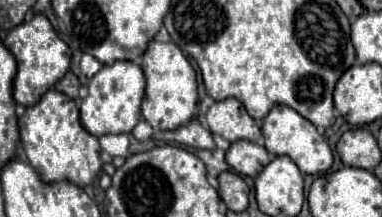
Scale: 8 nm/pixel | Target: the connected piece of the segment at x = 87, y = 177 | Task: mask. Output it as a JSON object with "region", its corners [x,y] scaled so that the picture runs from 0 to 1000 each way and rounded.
{"region":[[[126,415],[89,488],[68,498],[47,581],[63,700],[115,829],[188,829],[188,848],[230,857],[262,802],[267,737],[257,636],[215,581],[204,488],[173,433]]]}

